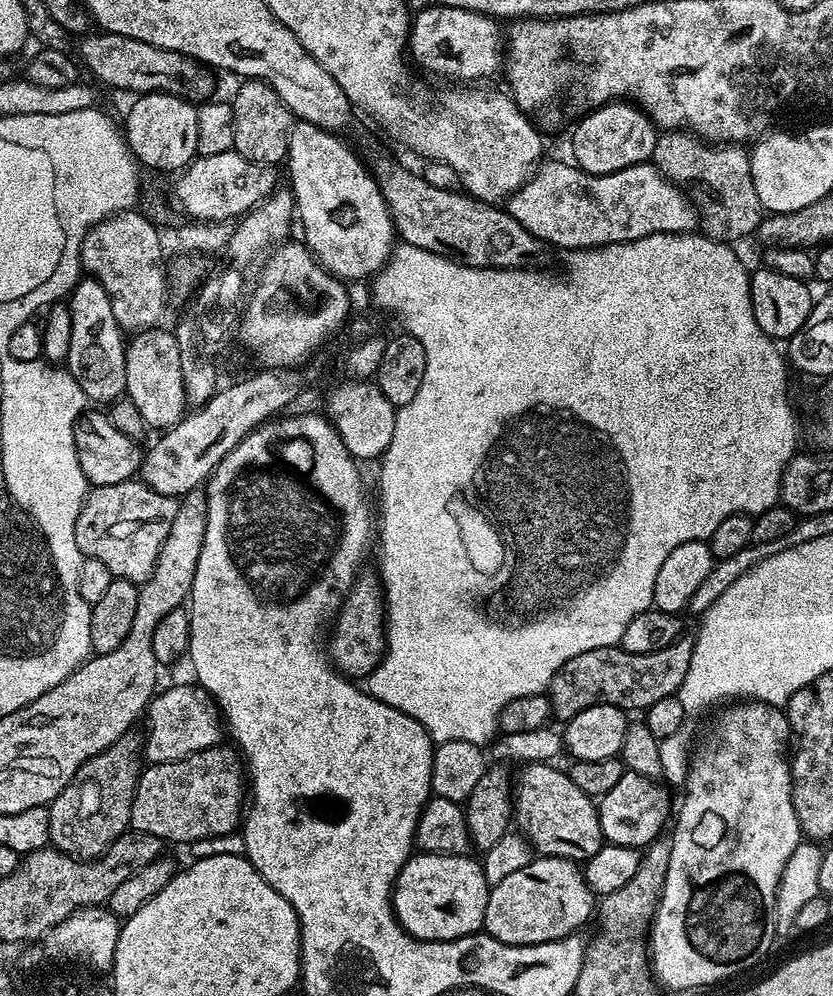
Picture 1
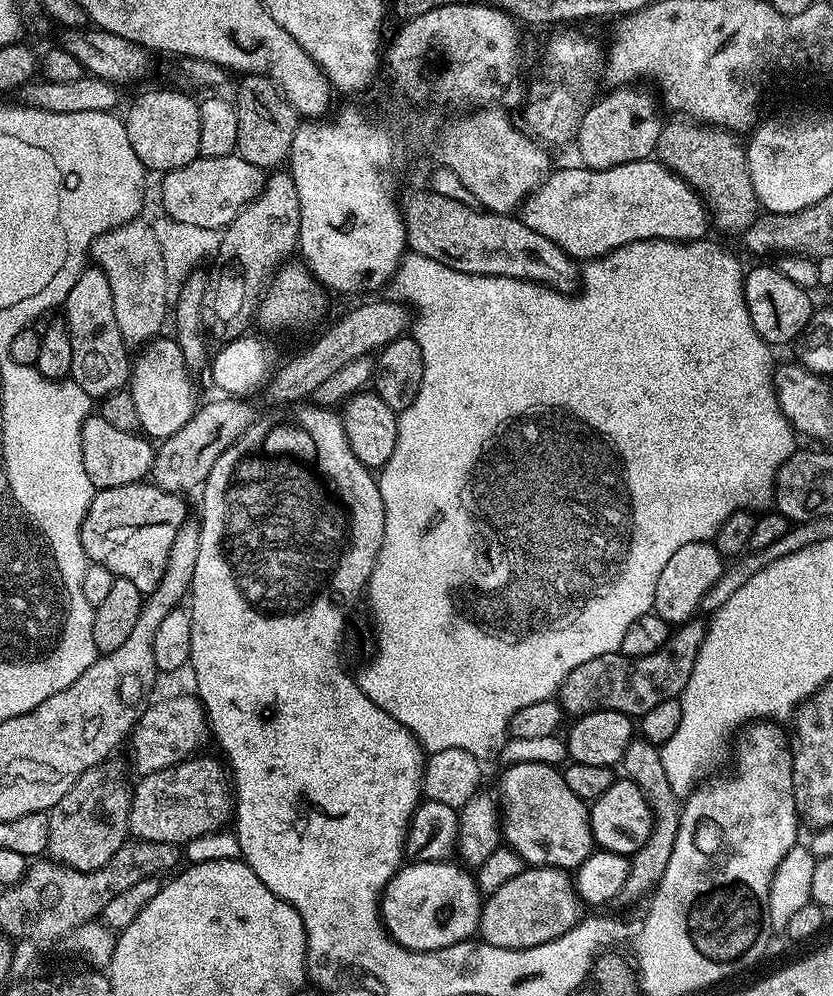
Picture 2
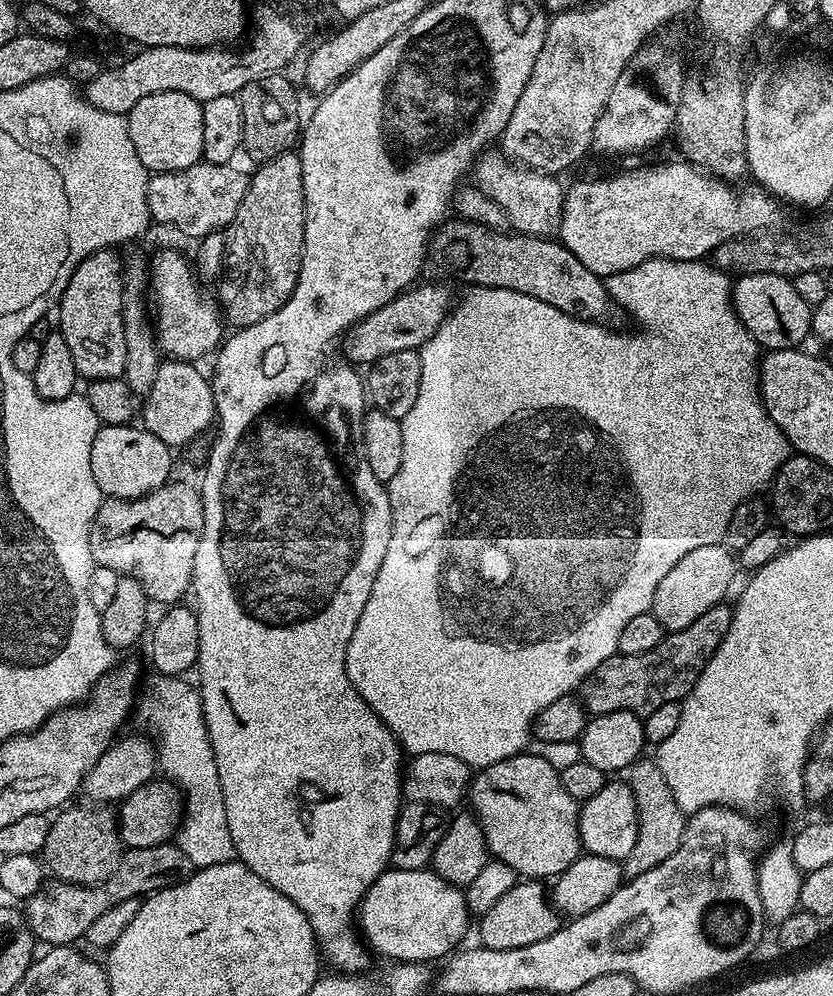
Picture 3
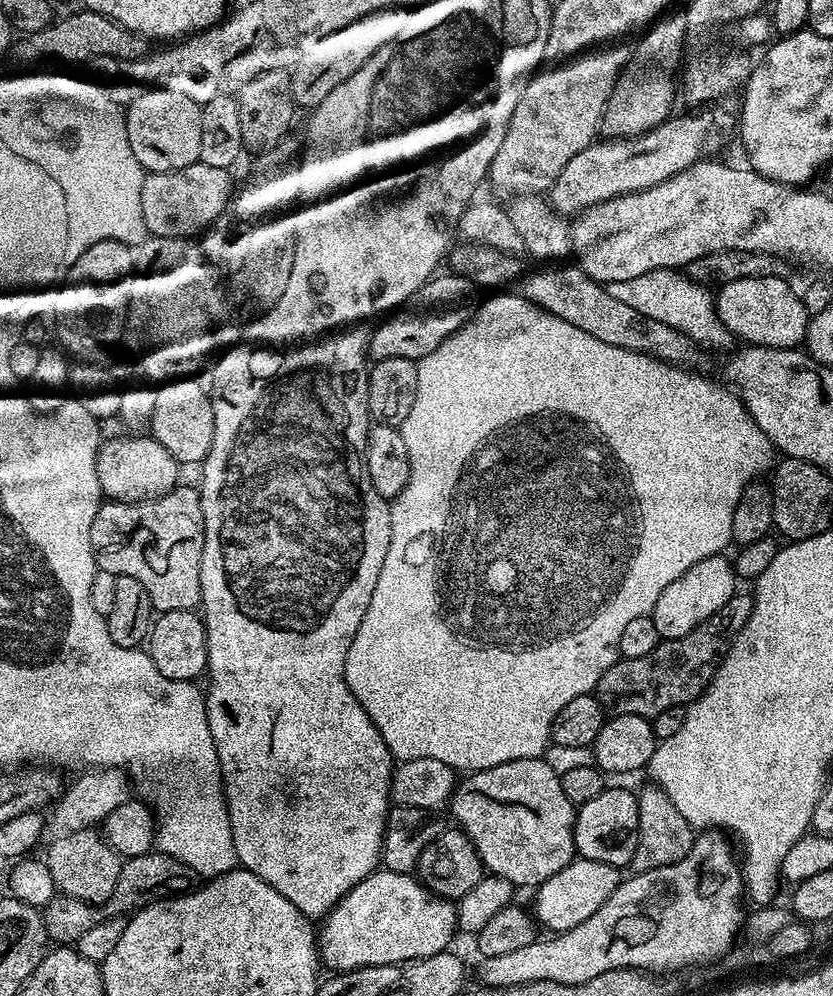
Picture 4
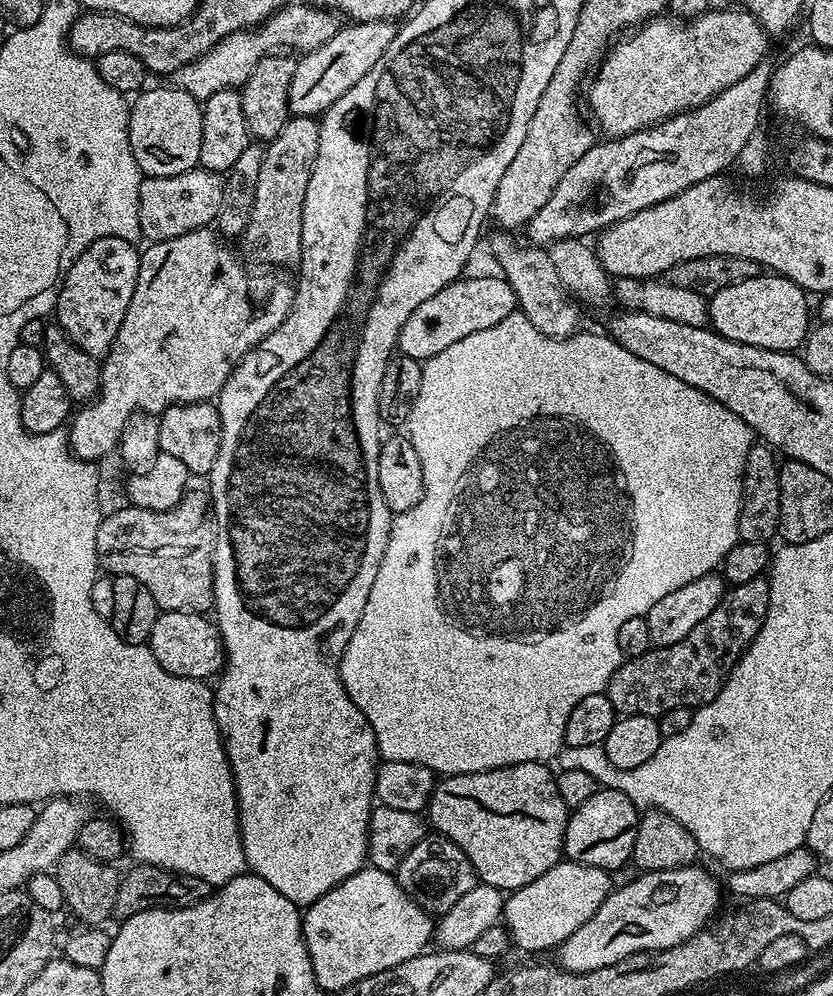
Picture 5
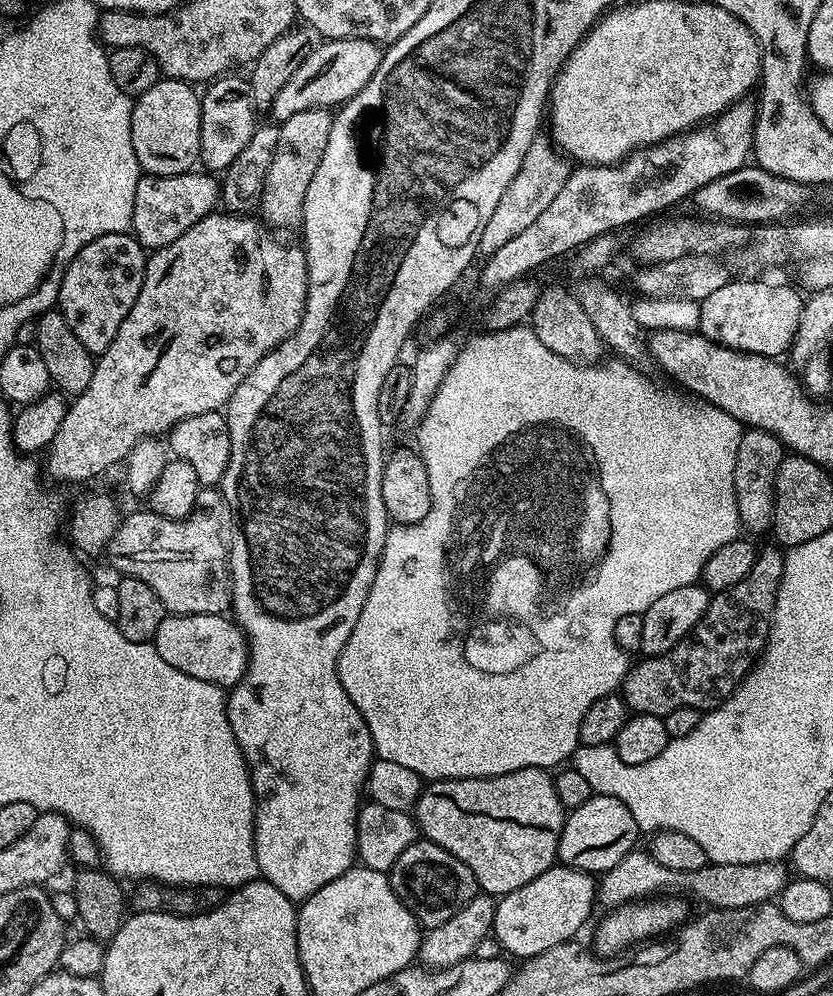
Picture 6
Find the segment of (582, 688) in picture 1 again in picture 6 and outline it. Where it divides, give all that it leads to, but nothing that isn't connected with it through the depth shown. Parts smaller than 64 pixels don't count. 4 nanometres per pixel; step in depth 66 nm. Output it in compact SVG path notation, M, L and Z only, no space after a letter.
M761 547L756 553L756 565L730 590L715 593L709 599L704 617L692 627L691 632L679 640L669 652L661 656L649 656L641 659L641 664L633 663L624 675L622 695L625 704L636 714L665 716L674 710L698 708L711 710L717 708L729 696L752 670L752 665L760 658L768 632L772 628L772 615L778 598L778 586L782 582L785 553L779 547Z

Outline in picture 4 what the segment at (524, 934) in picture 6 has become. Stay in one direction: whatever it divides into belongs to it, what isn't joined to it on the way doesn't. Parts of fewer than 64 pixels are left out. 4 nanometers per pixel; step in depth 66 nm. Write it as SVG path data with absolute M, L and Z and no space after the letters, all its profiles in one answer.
M574 858L566 867L558 870L558 874L546 878L546 882L542 882L535 889L535 923L541 929L549 928L547 931L555 934L578 926L578 922L586 922L586 918L590 918L590 914L594 914L594 910L598 910L598 906L602 906L602 902L606 902L610 894L614 894L621 879L621 869L606 862Z

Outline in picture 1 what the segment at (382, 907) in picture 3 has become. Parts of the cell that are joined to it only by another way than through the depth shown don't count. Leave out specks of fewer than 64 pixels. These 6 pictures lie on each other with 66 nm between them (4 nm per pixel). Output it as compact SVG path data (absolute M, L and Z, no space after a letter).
M429 852L409 858L392 885L392 910L400 927L416 940L461 940L463 936L481 931L490 886L484 877L481 861L472 859L471 855L439 856Z

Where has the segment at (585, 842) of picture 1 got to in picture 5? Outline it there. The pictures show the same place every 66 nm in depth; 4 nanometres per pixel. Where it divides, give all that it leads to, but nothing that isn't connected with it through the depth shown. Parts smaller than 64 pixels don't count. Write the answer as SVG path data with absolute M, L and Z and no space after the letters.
M522 762L485 772L471 772L461 776L446 776L437 783L428 799L426 819L439 835L453 840L470 858L479 883L489 884L505 894L542 878L550 866L560 863L564 850L564 835L570 809L558 794L553 769L544 762Z

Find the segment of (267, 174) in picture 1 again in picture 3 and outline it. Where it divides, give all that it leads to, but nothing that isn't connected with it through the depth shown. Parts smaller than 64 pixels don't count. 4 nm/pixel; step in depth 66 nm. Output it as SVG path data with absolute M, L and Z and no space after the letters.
M201 162L186 170L158 172L148 182L148 215L157 224L177 227L187 238L227 229L248 189L249 177L232 164Z

